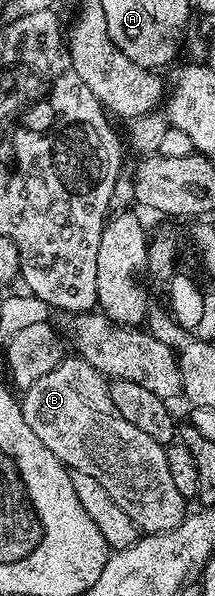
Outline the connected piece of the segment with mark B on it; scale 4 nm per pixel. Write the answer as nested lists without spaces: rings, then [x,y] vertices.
[[[78,356],[64,357],[63,362],[53,368],[53,372],[45,372],[41,380],[22,391],[21,405],[25,424],[33,428],[41,444],[45,444],[45,448],[49,448],[49,452],[53,452],[53,456],[60,458],[64,466],[72,471],[101,480],[101,488],[105,488],[105,492],[109,492],[109,496],[121,504],[121,509],[143,534],[162,534],[183,522],[185,499],[181,492],[177,492],[169,476],[165,446],[125,420],[111,399],[108,379],[95,371],[86,360]]]

